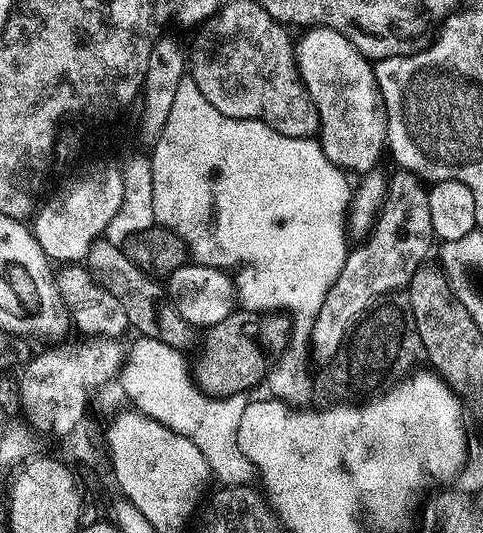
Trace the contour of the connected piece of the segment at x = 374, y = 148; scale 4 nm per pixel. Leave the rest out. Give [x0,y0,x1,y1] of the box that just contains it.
[296,26,388,176]

